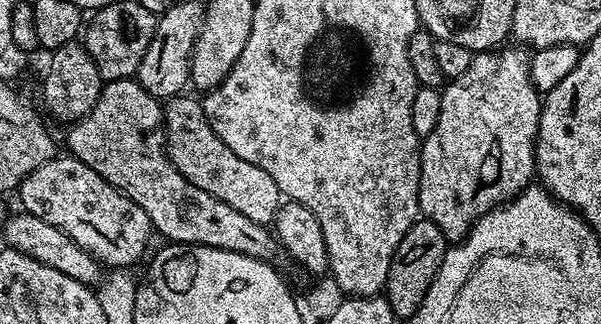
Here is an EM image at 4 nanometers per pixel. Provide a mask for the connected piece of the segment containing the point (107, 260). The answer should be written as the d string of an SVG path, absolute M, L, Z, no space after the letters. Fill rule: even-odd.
M57 155L33 171L19 184L17 196L22 212L32 213L45 223L53 223L77 247L89 251L107 267L131 267L147 249L153 238L151 220L137 203L130 201L119 189L114 189L93 167L70 155Z

